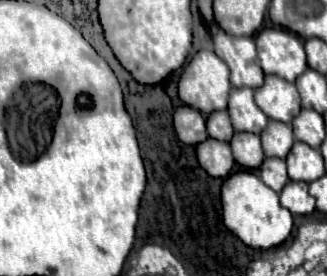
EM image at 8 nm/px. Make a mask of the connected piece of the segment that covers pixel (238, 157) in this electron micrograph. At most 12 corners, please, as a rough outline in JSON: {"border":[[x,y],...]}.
{"border":[[234,132],[234,160],[258,168],[264,152],[256,134]]}

